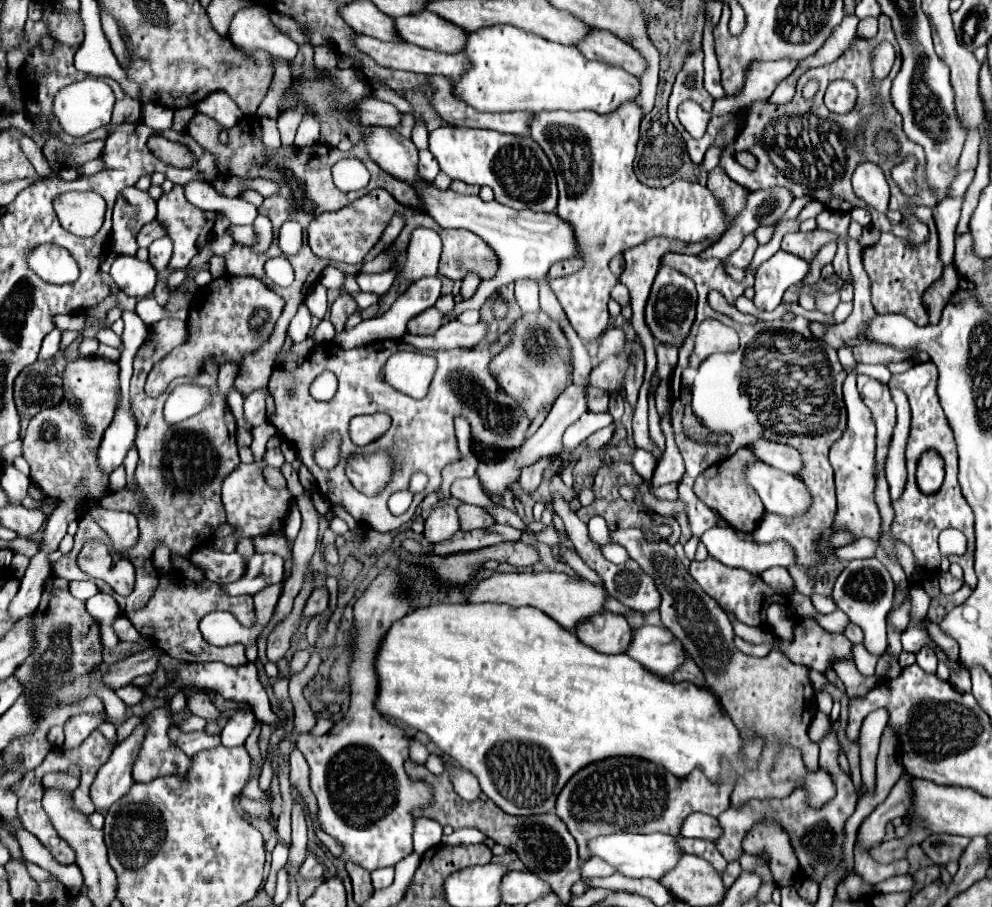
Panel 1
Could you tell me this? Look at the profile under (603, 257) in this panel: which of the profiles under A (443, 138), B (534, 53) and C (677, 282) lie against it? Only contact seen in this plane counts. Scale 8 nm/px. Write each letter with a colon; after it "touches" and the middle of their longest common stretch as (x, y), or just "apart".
A: touches (550, 165)
B: touches (583, 109)
C: apart

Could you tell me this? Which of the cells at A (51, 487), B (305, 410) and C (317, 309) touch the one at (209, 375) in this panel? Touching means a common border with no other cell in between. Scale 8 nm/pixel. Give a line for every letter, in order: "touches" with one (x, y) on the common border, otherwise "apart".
A: touches (100, 500)
B: apart
C: apart

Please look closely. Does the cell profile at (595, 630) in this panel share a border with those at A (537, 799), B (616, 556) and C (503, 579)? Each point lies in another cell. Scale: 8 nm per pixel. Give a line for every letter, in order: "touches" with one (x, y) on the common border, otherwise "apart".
A: touches (594, 648)
B: apart
C: touches (586, 619)

